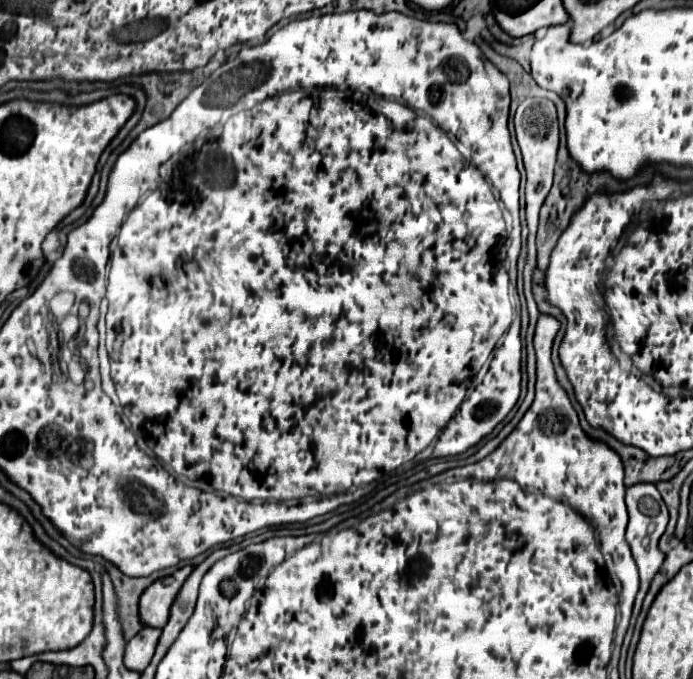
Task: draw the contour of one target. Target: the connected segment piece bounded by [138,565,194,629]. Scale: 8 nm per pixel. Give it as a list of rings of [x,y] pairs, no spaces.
[[[186,565],[178,571],[174,571],[172,575],[166,575],[162,579],[156,579],[142,595],[140,595],[140,603],[138,603],[138,615],[142,625],[146,627],[156,627],[162,629],[168,621],[168,609],[180,589],[180,585],[184,583],[184,577],[188,577],[188,573],[192,571],[192,565]]]

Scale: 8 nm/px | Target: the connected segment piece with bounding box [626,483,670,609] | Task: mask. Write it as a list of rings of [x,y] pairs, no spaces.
[[[640,483],[640,485],[628,487],[626,489],[626,507],[628,507],[628,513],[630,513],[630,521],[628,521],[628,529],[626,529],[626,541],[628,541],[628,545],[632,549],[632,555],[636,559],[638,571],[640,571],[640,591],[636,595],[634,607],[640,609],[642,601],[644,601],[644,595],[648,593],[650,581],[658,573],[658,569],[660,569],[660,565],[664,561],[664,555],[658,549],[658,539],[662,537],[670,517],[668,517],[668,509],[666,509],[656,485],[652,485],[652,483]]]

